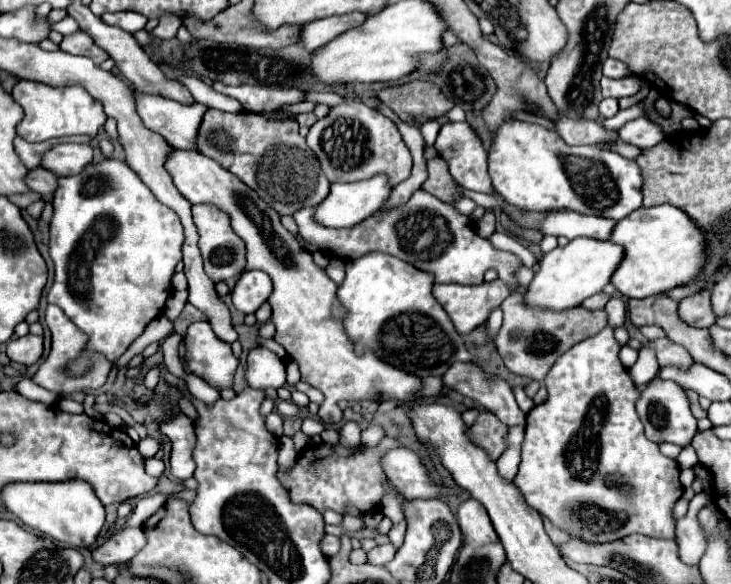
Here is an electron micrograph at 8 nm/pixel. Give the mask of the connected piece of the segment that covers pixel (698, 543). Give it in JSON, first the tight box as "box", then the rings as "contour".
{"box":[677,493,707,565],"contour":[[[699,493],[691,499],[689,503],[689,511],[687,515],[677,521],[677,543],[679,543],[679,555],[685,563],[689,565],[695,565],[699,563],[701,555],[705,553],[705,547],[707,547],[707,537],[697,521],[697,513],[707,505],[707,495],[705,493]]]}

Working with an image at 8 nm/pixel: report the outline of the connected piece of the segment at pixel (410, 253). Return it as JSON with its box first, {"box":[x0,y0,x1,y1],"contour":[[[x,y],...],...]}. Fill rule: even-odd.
{"box":[295,189,523,289],"contour":[[[419,189],[407,203],[401,203],[391,209],[381,209],[349,229],[329,229],[315,221],[315,207],[299,209],[295,215],[299,235],[315,245],[319,251],[329,257],[339,259],[357,259],[371,251],[383,251],[393,257],[399,257],[421,271],[433,273],[435,283],[461,283],[461,285],[479,285],[483,275],[489,269],[495,269],[501,281],[511,289],[519,285],[515,273],[523,267],[521,259],[509,251],[499,251],[491,245],[489,239],[483,239],[475,231],[471,217],[461,215],[453,205],[439,201],[431,193]]]}

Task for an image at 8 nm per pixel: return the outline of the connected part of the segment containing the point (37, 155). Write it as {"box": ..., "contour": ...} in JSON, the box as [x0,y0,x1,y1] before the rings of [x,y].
{"box":[15,137,61,169],"contour":[[[17,137],[15,151],[27,169],[35,169],[35,167],[41,167],[43,153],[47,153],[51,147],[55,147],[59,143],[61,143],[59,139],[49,139],[49,141],[41,141],[41,143],[27,143],[25,139]]]}

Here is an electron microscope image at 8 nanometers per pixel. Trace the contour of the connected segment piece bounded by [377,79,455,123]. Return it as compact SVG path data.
M421 79L397 87L385 87L377 93L377 97L407 123L413 115L441 117L455 105L441 93L441 89L435 83Z

